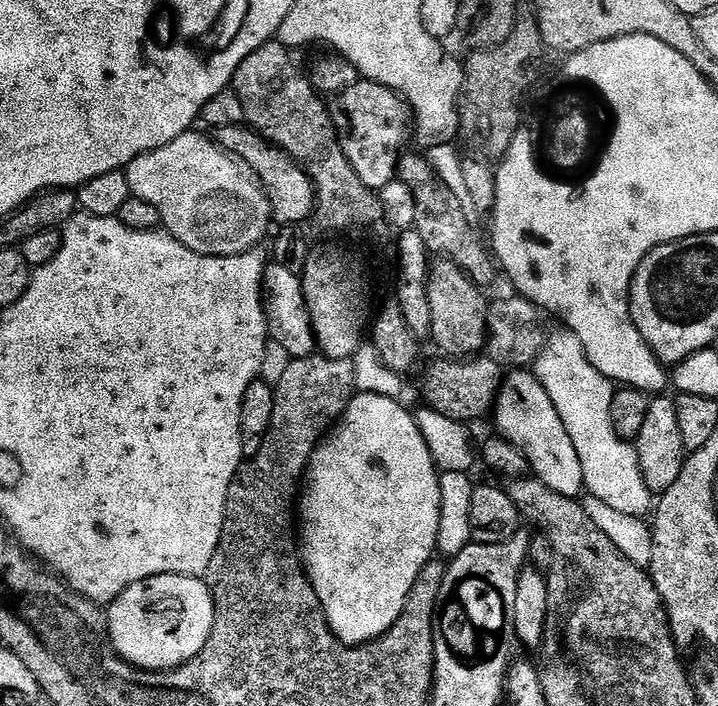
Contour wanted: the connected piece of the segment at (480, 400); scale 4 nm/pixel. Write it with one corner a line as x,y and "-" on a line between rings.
486,354
477,355
467,362
456,358
439,358
424,372
420,380
420,392
424,395
423,403
446,418
469,422
480,420
493,411
496,393
500,391
502,369

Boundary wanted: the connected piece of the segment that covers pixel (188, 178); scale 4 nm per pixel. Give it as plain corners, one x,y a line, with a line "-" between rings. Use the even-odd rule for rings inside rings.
196,130
182,133
158,150
143,152
126,165
126,171
132,194
158,209
161,225
168,235
203,256
237,256
251,252
260,246
264,235
266,240
268,227
273,227
272,207
260,181
236,157
223,152
215,139
208,137
207,140

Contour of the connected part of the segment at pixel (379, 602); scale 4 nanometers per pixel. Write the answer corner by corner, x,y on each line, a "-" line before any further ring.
362,392
353,396
332,431
313,450
308,470
304,473
302,491
298,496
298,544
300,547
298,555
313,590
318,594
328,625
332,627
333,634
344,644
353,646
369,644
371,640
377,640
379,636
386,634
386,630
390,630
390,626
398,622
406,606
410,586
414,586
414,578
418,578
420,571
427,566
429,560
433,559
437,551
439,507
442,505
439,490
440,477
436,463
432,460
432,455
426,446
426,440
422,438
418,430
415,415
411,411
407,412
402,405
400,400
387,400
378,394

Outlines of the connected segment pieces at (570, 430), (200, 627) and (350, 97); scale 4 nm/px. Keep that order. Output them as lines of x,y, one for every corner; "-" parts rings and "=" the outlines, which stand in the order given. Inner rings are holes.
559,330
547,337
544,349
538,354
534,365
534,375
550,394
574,450
578,450
578,462
582,462
582,474
587,495
606,502
611,510
636,517
647,517
654,508
654,497
642,478
638,466
638,454
629,441
614,434
610,422
610,402
614,385
607,380
586,358
582,342
572,332
=
148,576
107,605
106,615
108,640
125,662
146,672
167,672
190,662
206,646
214,626
212,590
198,576
=
363,78
357,79
353,88
339,93
333,100
336,101
331,101
330,104
332,128
338,134
338,142
342,146
342,154
346,154
346,162
354,166
358,178
362,178
365,186
373,190
381,190
380,188
386,187
391,180
395,181
400,170
400,157
405,155
407,148
404,147
408,140
410,144
410,137
414,132
414,117
408,102
394,90

